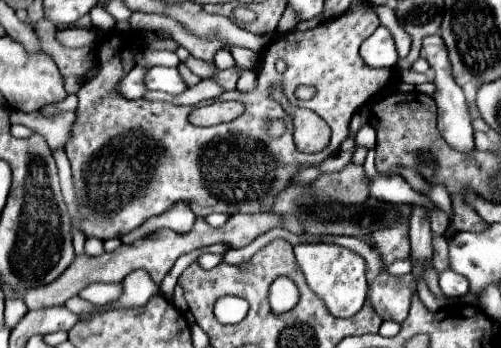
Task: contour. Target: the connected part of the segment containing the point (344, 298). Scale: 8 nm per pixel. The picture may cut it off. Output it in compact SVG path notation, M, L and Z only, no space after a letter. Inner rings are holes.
M315 242L315 244L297 244L295 256L309 288L325 302L327 310L333 316L349 318L361 310L367 298L367 280L365 280L365 260L359 254L339 244Z

